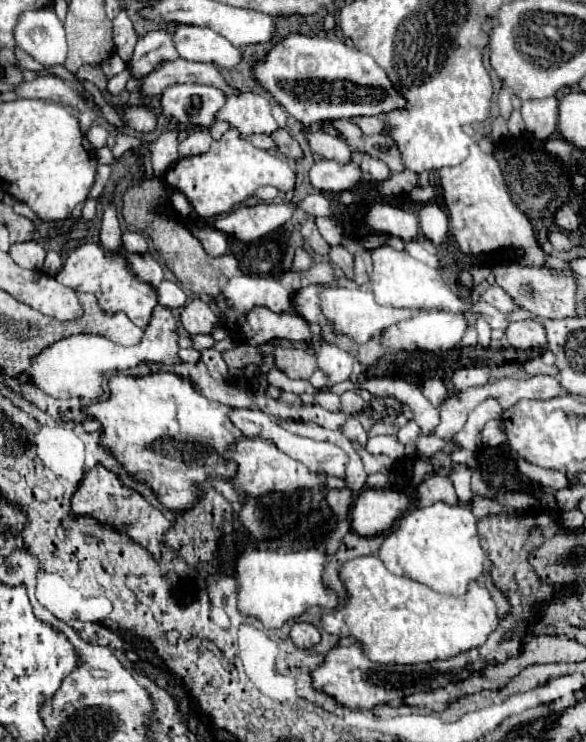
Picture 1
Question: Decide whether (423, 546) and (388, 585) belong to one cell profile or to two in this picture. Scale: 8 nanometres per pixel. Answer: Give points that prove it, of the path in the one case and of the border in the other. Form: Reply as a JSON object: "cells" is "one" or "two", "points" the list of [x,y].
{"cells":"two","points":[[377,555],[393,575],[416,580],[420,584],[426,584],[426,586],[433,588],[436,592],[462,595],[466,593],[470,582],[478,581]]}

